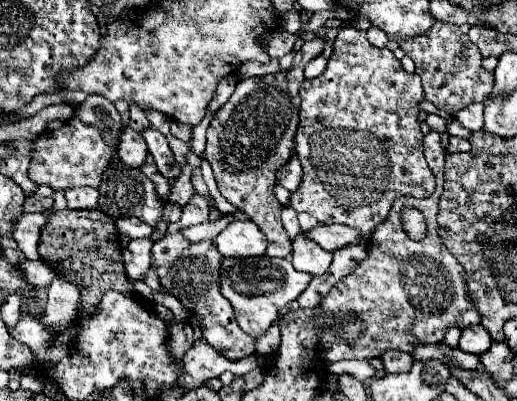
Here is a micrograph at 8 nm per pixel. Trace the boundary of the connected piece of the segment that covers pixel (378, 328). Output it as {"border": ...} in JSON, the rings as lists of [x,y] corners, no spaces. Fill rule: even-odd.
{"border":[[[430,131],[424,137],[424,155],[428,165],[432,165],[436,177],[436,191],[426,199],[398,197],[392,205],[392,213],[388,213],[386,221],[380,223],[376,227],[376,233],[372,233],[372,237],[368,239],[368,257],[360,261],[360,265],[348,277],[344,277],[344,281],[338,281],[322,301],[322,305],[328,309],[324,313],[328,327],[318,335],[322,343],[320,347],[328,351],[328,355],[324,357],[328,357],[330,361],[380,357],[380,351],[388,349],[412,353],[416,345],[442,341],[444,333],[450,327],[468,327],[480,323],[476,307],[472,305],[470,297],[466,297],[468,291],[464,267],[444,247],[436,231],[436,223],[430,221],[438,213],[438,199],[442,195],[442,169],[446,151],[440,143],[440,133]],[[408,205],[416,207],[430,221],[428,233],[422,241],[412,241],[402,229],[400,213]],[[338,315],[354,315],[364,323],[364,329],[354,343],[346,343],[330,325]]]}

